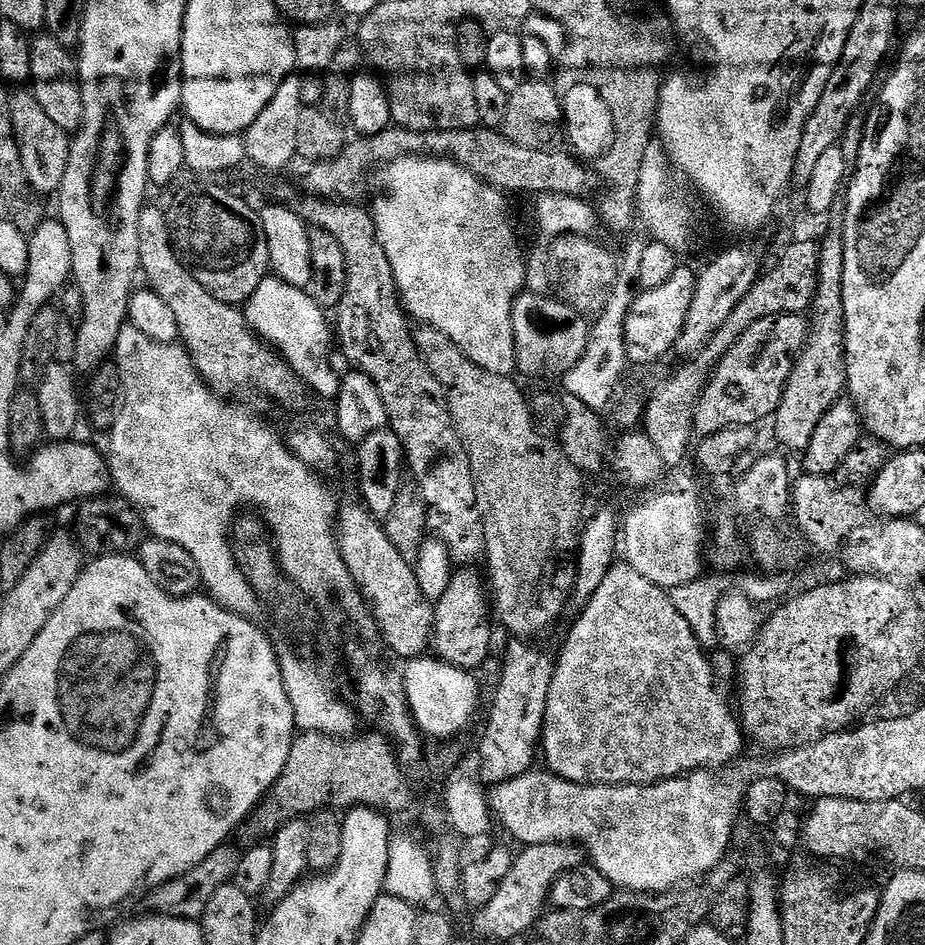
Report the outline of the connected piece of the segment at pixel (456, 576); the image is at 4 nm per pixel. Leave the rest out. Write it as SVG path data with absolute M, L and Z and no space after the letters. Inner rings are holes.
M474 570L453 571L450 586L446 586L446 594L435 601L436 613L430 648L435 659L444 660L464 672L475 673L476 668L482 667L488 660L488 651L492 648L493 621L490 619L490 596L485 581L482 576L480 581L479 574L470 571Z

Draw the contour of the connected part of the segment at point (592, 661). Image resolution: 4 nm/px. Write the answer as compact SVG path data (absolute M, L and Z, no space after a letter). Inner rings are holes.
M617 562L613 564L611 570L606 574L606 578L602 581L602 586L598 586L598 590L594 590L594 594L583 605L584 608L580 612L580 617L572 624L572 629L568 632L568 637L564 640L564 645L560 648L560 657L556 656L554 660L554 667L552 670L552 681L550 682L550 694L546 698L546 718L544 719L544 734L542 737L542 760L545 760L547 771L551 772L554 776L561 776L570 782L578 782L579 784L656 784L660 780L673 780L676 776L687 776L689 772L706 772L709 770L724 770L729 766L736 763L741 759L742 753L740 752L746 745L746 737L742 731L742 725L738 719L737 713L728 709L728 704L724 701L722 693L716 689L718 685L718 677L712 670L712 661L709 653L698 642L698 638L694 636L694 631L690 628L685 618L682 618L671 602L671 598L667 591L659 588L650 582L647 578L642 578L637 570L634 570L625 562Z

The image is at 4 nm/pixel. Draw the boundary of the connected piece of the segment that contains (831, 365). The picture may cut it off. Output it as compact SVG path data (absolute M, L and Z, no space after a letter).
M836 226L824 236L824 241L819 241L818 270L816 271L816 297L812 299L810 309L810 327L808 341L800 355L796 357L796 364L792 367L790 378L784 387L782 402L774 413L776 420L776 440L784 448L796 454L803 453L810 444L810 438L814 436L814 430L818 430L818 422L834 406L834 402L845 395L844 383L844 307L842 306L842 270L844 269L844 230Z

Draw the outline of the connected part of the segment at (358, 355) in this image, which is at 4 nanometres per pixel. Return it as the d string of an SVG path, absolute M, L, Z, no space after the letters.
M311 194L303 198L298 206L301 219L308 226L326 230L326 234L338 238L338 246L342 246L346 258L348 289L334 312L338 348L344 351L355 371L369 376L381 395L388 415L387 427L401 440L407 467L412 467L415 485L427 506L428 532L444 543L457 565L473 565L470 563L484 552L484 525L476 507L468 455L452 424L439 382L416 352L410 332L404 329L410 320L396 291L390 258L386 258L386 250L382 250L376 237L371 211L356 202L322 200Z

